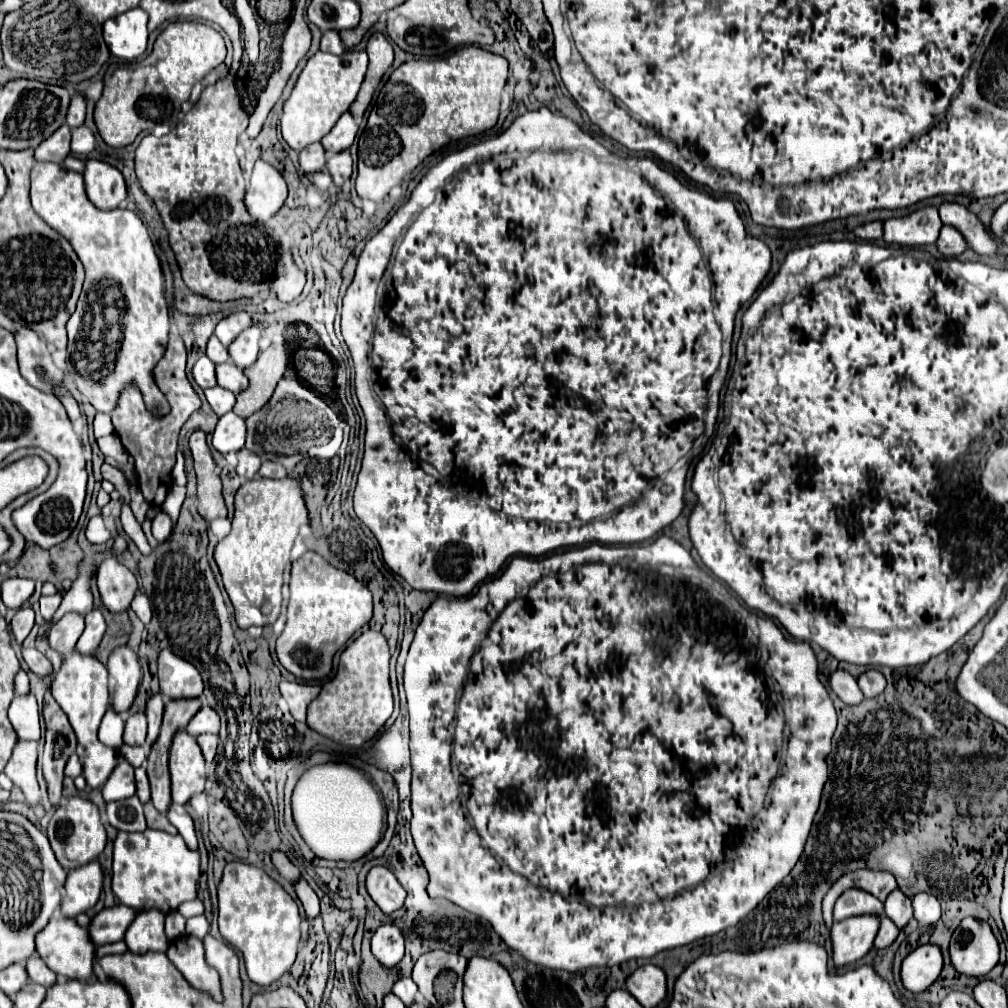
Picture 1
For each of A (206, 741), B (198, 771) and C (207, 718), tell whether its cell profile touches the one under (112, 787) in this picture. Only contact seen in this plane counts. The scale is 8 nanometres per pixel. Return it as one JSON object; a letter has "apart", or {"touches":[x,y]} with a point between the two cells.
{"A":"apart","B":"apart","C":"apart"}

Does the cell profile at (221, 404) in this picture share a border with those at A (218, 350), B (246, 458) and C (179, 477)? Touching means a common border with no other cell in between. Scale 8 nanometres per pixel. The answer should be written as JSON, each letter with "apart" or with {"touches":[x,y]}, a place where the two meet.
{"A":"apart","B":"apart","C":"apart"}

